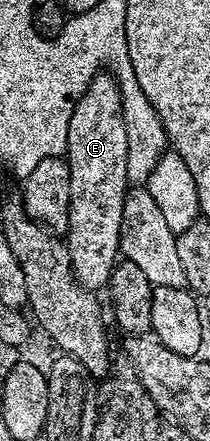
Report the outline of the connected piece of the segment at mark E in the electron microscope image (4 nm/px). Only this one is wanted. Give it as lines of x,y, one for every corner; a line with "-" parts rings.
107,71
97,73
96,77
86,87
86,91
82,95
82,99
78,99
78,103
74,107
74,111
70,115
70,127
68,128
68,147
66,150
66,160
68,170
70,171
70,207
68,208
68,231
66,234
66,244
70,251
70,259
72,260
72,274
76,276
79,285
83,285
89,291
97,291
96,289
104,289
108,284
108,280
112,278
112,269
116,266
118,254
120,253
120,224
124,218
124,198
126,190
129,188
128,179
128,127
124,123
124,99
120,96
120,83

